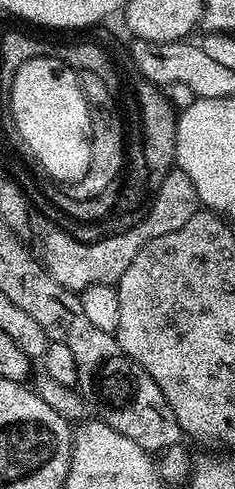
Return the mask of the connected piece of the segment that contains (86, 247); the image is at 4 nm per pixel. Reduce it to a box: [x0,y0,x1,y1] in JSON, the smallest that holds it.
[33,168,201,292]

